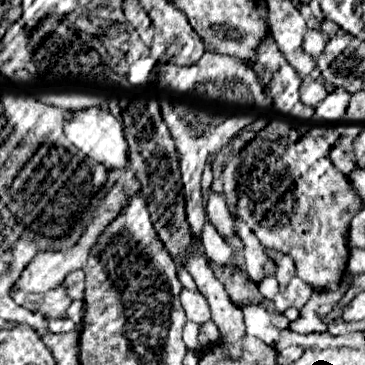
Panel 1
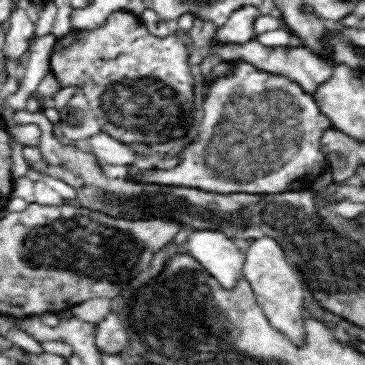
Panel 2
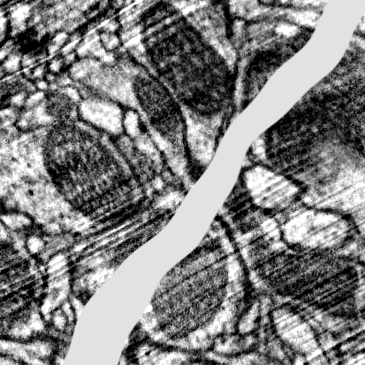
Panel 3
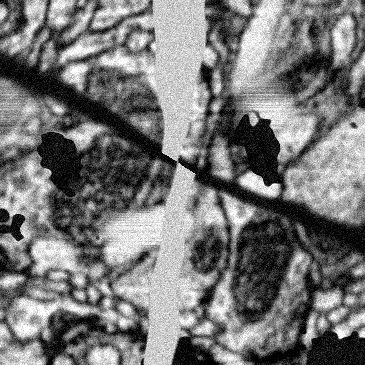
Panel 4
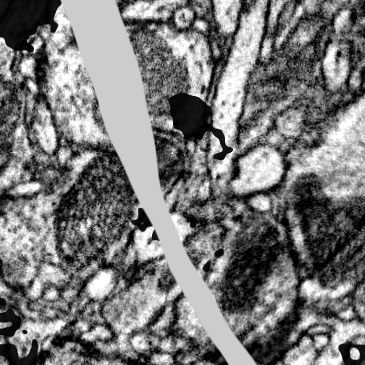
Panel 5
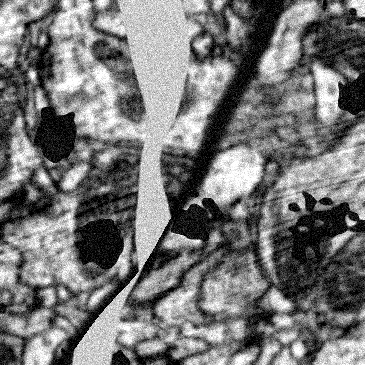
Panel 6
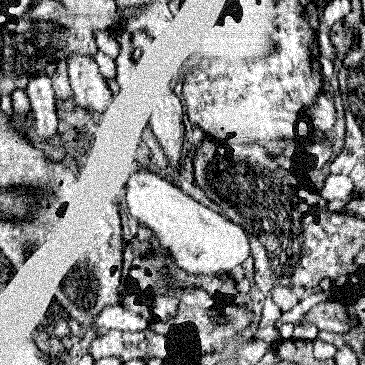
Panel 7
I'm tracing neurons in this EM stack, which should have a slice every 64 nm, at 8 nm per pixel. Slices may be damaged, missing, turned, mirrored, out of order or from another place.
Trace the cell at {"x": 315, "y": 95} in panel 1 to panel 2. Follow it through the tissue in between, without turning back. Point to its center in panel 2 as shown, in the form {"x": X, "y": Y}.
{"x": 264, "y": 24}

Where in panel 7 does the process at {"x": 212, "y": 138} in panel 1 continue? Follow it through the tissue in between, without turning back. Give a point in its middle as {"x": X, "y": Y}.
{"x": 251, "y": 92}

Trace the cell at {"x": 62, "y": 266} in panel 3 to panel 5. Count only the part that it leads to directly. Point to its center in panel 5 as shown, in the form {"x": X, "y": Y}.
{"x": 47, "y": 134}

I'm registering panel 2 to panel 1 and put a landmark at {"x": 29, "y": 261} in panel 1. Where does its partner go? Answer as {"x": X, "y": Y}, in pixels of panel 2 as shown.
{"x": 127, "y": 350}

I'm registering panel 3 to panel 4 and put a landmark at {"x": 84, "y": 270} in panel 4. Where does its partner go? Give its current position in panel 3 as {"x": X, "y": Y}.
{"x": 53, "y": 95}

